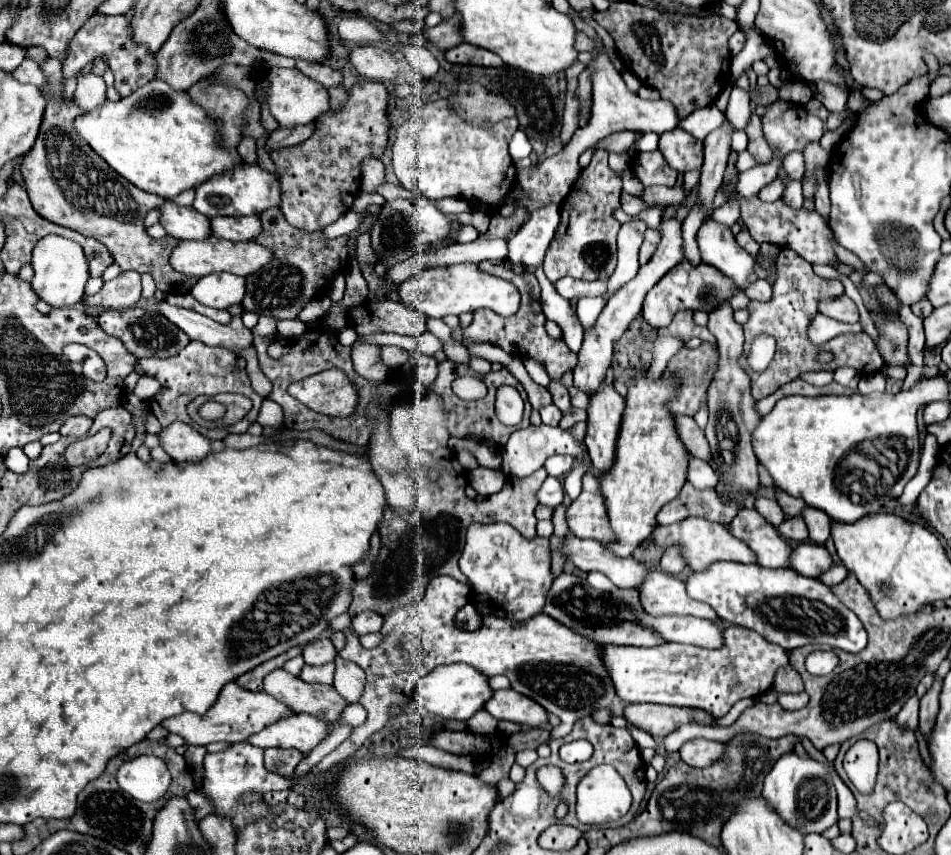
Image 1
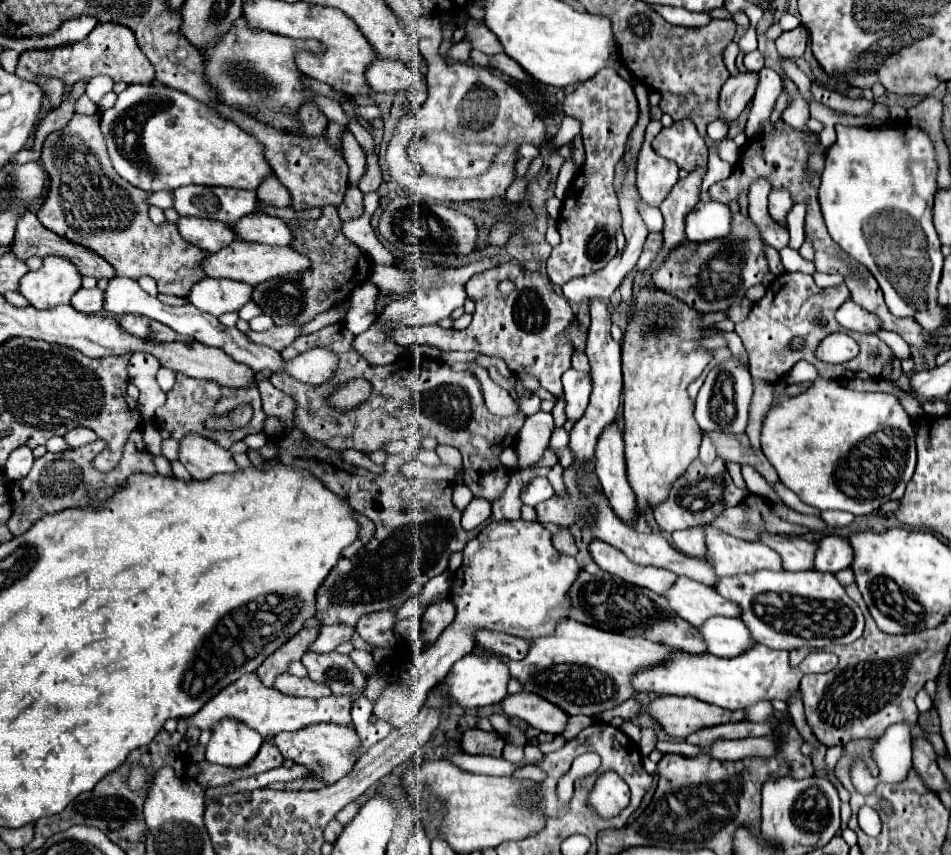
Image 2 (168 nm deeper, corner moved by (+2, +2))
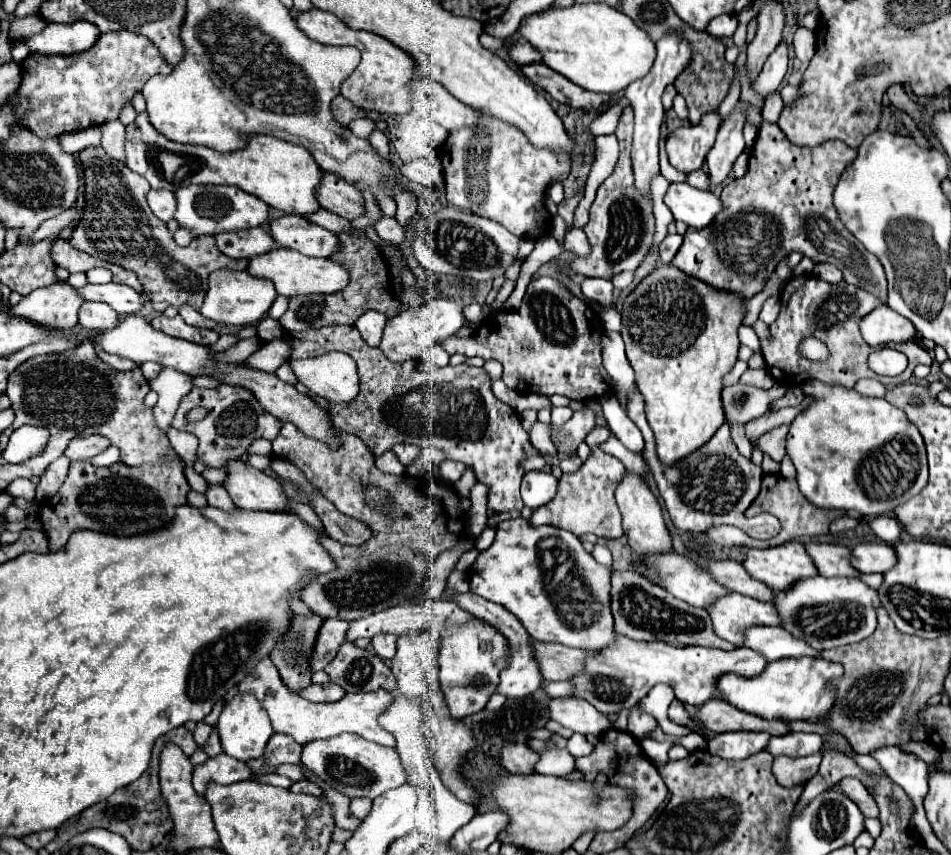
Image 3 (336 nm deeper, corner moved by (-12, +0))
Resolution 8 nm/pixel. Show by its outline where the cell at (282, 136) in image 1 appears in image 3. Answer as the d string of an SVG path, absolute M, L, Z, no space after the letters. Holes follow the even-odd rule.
M335 97L333 99L333 109L331 109L333 117L337 123L341 123L343 127L347 127L353 119L359 119L359 117L365 117L365 111L361 111L359 107L355 107L351 101L347 101L345 97Z

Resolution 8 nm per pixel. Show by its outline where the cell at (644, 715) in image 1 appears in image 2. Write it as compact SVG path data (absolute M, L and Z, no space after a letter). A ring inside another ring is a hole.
M691 695L657 697L645 707L645 711L651 713L661 723L663 731L675 739L685 739L687 735L709 725L721 725L721 723L747 719L747 713L741 709L729 711L711 703L697 701Z

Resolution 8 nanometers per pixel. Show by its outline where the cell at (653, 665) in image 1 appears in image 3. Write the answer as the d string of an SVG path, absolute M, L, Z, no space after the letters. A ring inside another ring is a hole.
M787 657L767 663L765 671L755 677L721 675L717 679L717 693L741 711L759 715L763 719L803 719L815 721L825 715L833 705L833 693L827 689L827 681L843 675L843 665L825 661L819 657Z

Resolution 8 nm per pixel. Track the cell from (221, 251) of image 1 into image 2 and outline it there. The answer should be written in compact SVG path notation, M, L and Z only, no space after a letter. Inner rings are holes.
M235 239L231 245L209 255L203 261L203 269L209 277L225 277L225 279L243 281L249 285L259 285L259 283L265 283L269 279L285 277L289 273L305 273L309 267L311 267L309 259L291 247L273 247L273 245L249 243L243 239Z

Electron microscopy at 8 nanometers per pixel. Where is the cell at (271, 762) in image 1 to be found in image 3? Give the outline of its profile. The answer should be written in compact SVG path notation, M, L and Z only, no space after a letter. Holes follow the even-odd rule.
M273 733L265 755L259 759L251 759L247 767L251 769L253 775L267 775L275 773L275 769L283 763L299 763L299 761L301 761L301 745L283 733Z

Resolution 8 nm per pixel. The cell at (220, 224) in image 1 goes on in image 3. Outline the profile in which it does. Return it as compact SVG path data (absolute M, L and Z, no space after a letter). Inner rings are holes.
M283 215L269 223L269 233L279 247L295 249L309 257L327 259L339 249L339 239L331 231L299 215Z

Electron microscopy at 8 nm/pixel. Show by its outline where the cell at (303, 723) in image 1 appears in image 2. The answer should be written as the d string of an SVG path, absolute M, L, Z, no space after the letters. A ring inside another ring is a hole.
M311 725L309 729L299 729L297 733L279 733L277 737L271 737L271 741L279 747L285 759L307 767L309 775L321 779L325 785L333 785L353 769L357 761L353 753L361 745L357 731L345 729L341 725Z

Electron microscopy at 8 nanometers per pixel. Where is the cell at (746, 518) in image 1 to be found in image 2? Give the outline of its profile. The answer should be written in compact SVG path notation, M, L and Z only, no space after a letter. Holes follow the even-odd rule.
M761 533L761 543L769 545L781 555L785 571L813 569L817 543L809 543L805 539L791 535L773 535L773 533Z

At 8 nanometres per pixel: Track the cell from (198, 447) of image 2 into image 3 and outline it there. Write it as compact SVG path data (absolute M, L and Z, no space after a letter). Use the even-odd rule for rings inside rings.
M227 459L223 469L227 471L223 487L237 507L253 511L293 511L287 505L279 481L265 471L251 467L243 459Z

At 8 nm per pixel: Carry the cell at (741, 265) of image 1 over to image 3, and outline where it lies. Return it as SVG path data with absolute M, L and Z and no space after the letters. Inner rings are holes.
M685 183L669 185L665 205L673 211L677 221L683 221L693 229L707 227L715 219L715 215L723 209L719 197L715 197L709 191L689 187Z

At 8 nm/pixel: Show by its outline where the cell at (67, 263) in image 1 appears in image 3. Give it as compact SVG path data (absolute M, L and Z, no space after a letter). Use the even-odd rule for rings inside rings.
M57 281L51 287L35 289L25 295L17 307L11 307L11 315L31 319L45 327L67 329L77 325L77 313L83 297L67 281Z

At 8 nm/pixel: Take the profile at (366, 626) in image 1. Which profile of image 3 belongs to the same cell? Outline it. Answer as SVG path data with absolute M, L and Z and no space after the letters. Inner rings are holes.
M379 633L371 639L371 645L375 649L375 653L381 659L393 659L395 651L397 651L397 635L389 635L389 633Z

